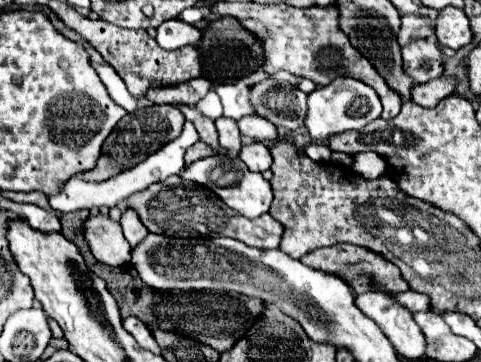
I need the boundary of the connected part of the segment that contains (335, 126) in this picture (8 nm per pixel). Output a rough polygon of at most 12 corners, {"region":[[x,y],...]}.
{"region":[[354,78],[308,94],[314,140],[360,130],[382,114],[380,98]]}

